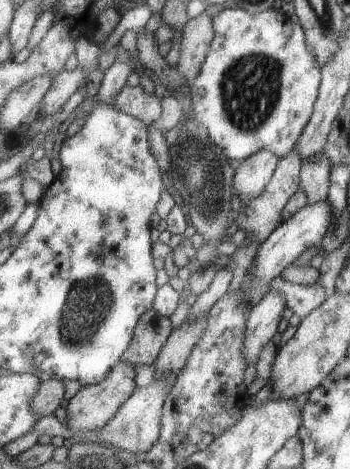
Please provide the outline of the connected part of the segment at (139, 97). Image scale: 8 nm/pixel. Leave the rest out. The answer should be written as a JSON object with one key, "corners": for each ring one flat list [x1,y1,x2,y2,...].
{"corners":[[128,85,109,100,109,103,119,111,135,116,150,126,159,124,163,116,163,101,164,99,156,97,155,94,146,92,142,85,136,87]]}

